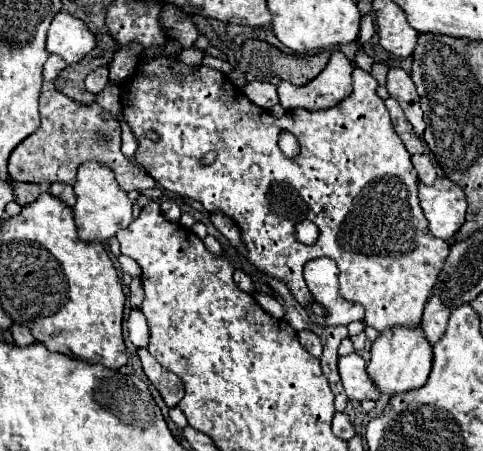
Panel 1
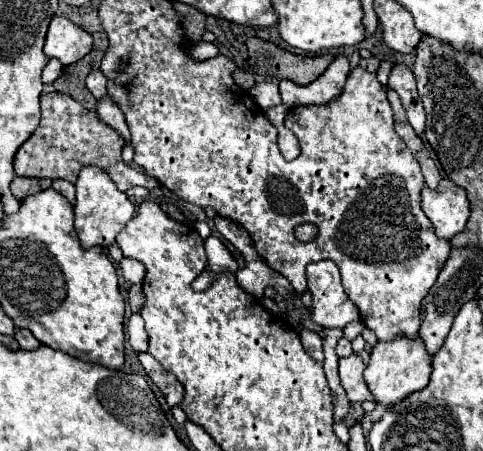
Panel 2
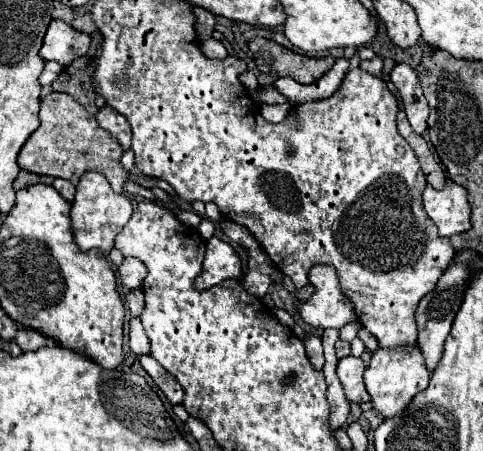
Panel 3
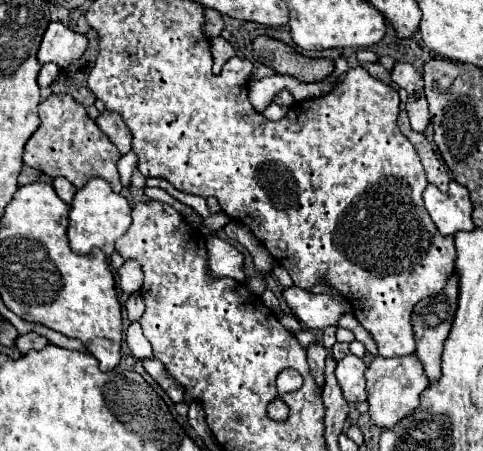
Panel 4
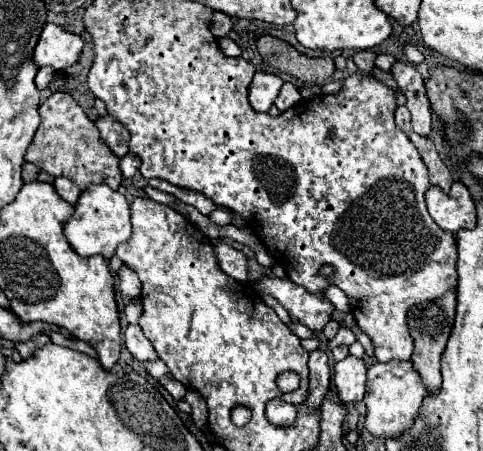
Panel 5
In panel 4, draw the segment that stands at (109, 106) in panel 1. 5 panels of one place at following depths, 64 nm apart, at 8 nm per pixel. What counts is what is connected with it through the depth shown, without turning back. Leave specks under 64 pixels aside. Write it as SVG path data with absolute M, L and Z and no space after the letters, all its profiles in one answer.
M104 110L98 118L96 124L100 126L100 130L112 140L112 144L116 144L116 148L120 150L120 154L130 152L130 140L132 140L132 132L126 128L124 120L120 114L108 112Z

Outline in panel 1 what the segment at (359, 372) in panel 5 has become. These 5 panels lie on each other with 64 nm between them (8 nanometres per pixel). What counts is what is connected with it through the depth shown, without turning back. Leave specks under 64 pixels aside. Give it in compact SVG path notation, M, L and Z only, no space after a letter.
M352 352L348 356L340 356L338 370L340 370L340 378L350 400L364 400L364 398L378 400L380 392L376 384L372 382L372 378L368 376L366 362L360 354Z

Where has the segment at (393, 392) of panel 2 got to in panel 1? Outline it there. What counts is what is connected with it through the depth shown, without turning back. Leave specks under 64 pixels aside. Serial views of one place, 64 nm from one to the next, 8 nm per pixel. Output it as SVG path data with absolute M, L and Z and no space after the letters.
M420 324L416 328L388 328L382 332L370 350L368 374L376 382L378 390L386 396L394 396L398 392L408 392L426 384L432 366L432 346L428 344L424 332L420 332Z

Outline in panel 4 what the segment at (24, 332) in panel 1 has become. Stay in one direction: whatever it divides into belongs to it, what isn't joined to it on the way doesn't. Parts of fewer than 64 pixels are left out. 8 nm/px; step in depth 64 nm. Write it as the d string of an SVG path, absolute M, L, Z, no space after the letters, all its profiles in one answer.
M30 332L30 334L24 334L24 336L18 336L16 338L16 346L20 348L22 354L30 352L30 350L42 350L44 346L48 344L48 340L36 332Z

